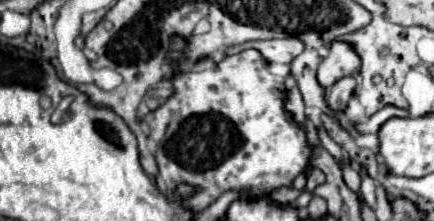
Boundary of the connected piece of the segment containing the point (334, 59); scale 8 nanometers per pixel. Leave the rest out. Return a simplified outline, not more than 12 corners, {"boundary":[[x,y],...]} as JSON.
{"boundary":[[332,42],[318,66],[318,82],[334,80],[360,70],[358,54],[344,42]]}

